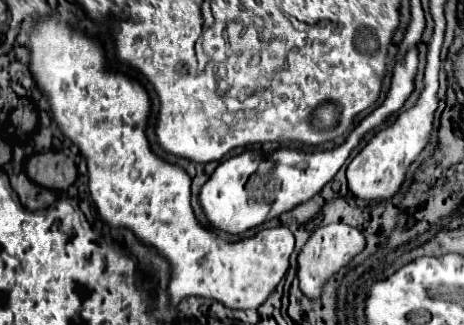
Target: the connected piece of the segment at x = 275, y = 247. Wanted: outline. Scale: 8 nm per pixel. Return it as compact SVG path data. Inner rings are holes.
M46 17L34 27L28 39L28 47L32 57L30 71L40 89L48 93L50 107L60 131L80 147L80 153L88 161L90 193L100 218L110 227L130 229L144 245L154 247L170 263L170 305L178 307L182 299L194 295L220 301L228 309L258 309L288 271L288 261L294 251L292 231L280 225L264 229L250 239L228 243L208 233L208 229L202 229L190 207L188 173L158 159L150 151L146 139L150 97L146 89L122 73L110 73L106 69L106 57L100 43L80 31L70 29L66 23L56 21L54 17Z

